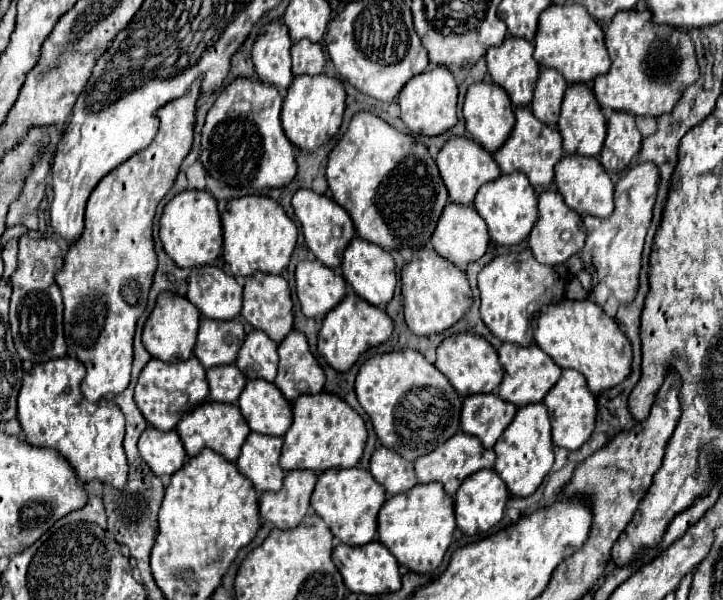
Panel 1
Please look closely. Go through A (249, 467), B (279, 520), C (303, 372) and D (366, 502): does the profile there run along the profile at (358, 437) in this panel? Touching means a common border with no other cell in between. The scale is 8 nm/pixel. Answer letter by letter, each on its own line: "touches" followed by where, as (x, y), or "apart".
A: touches (280, 456)
B: touches (302, 469)
C: touches (307, 393)
D: touches (337, 467)

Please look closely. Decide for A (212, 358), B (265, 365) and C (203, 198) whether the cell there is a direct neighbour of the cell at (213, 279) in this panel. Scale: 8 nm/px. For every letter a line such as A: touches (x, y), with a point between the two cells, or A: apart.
A: touches (220, 319)
B: apart
C: touches (202, 265)

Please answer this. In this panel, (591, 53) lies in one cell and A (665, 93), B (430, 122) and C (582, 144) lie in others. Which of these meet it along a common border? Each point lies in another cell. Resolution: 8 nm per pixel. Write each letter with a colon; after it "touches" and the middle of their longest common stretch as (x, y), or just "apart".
A: touches (608, 56)
B: apart
C: touches (580, 82)

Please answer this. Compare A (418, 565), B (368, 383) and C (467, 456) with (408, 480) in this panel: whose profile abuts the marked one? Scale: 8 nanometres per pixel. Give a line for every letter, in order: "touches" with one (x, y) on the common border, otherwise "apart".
A: touches (405, 491)
B: touches (396, 452)
C: touches (415, 473)

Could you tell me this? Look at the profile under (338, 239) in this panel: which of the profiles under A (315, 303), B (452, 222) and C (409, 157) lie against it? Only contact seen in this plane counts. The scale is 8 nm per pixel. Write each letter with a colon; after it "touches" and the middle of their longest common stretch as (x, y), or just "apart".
A: touches (322, 263)
B: apart
C: touches (345, 209)

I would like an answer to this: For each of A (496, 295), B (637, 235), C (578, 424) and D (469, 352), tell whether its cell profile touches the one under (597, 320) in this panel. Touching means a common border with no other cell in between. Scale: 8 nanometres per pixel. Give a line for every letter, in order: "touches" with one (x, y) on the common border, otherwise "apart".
A: touches (537, 312)
B: touches (595, 302)
C: touches (584, 378)
D: apart

